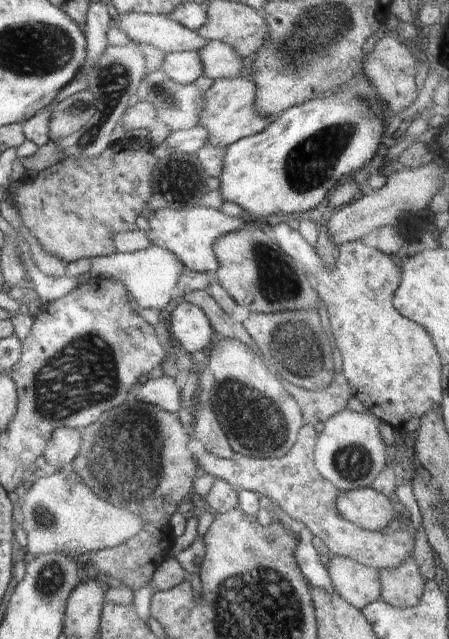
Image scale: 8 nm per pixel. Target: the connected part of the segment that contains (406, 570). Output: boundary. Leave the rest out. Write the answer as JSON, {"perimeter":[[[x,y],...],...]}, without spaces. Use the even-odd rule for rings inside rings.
{"perimeter":[[[414,557],[400,567],[380,569],[381,599],[398,609],[415,608],[420,604],[425,580]]]}

